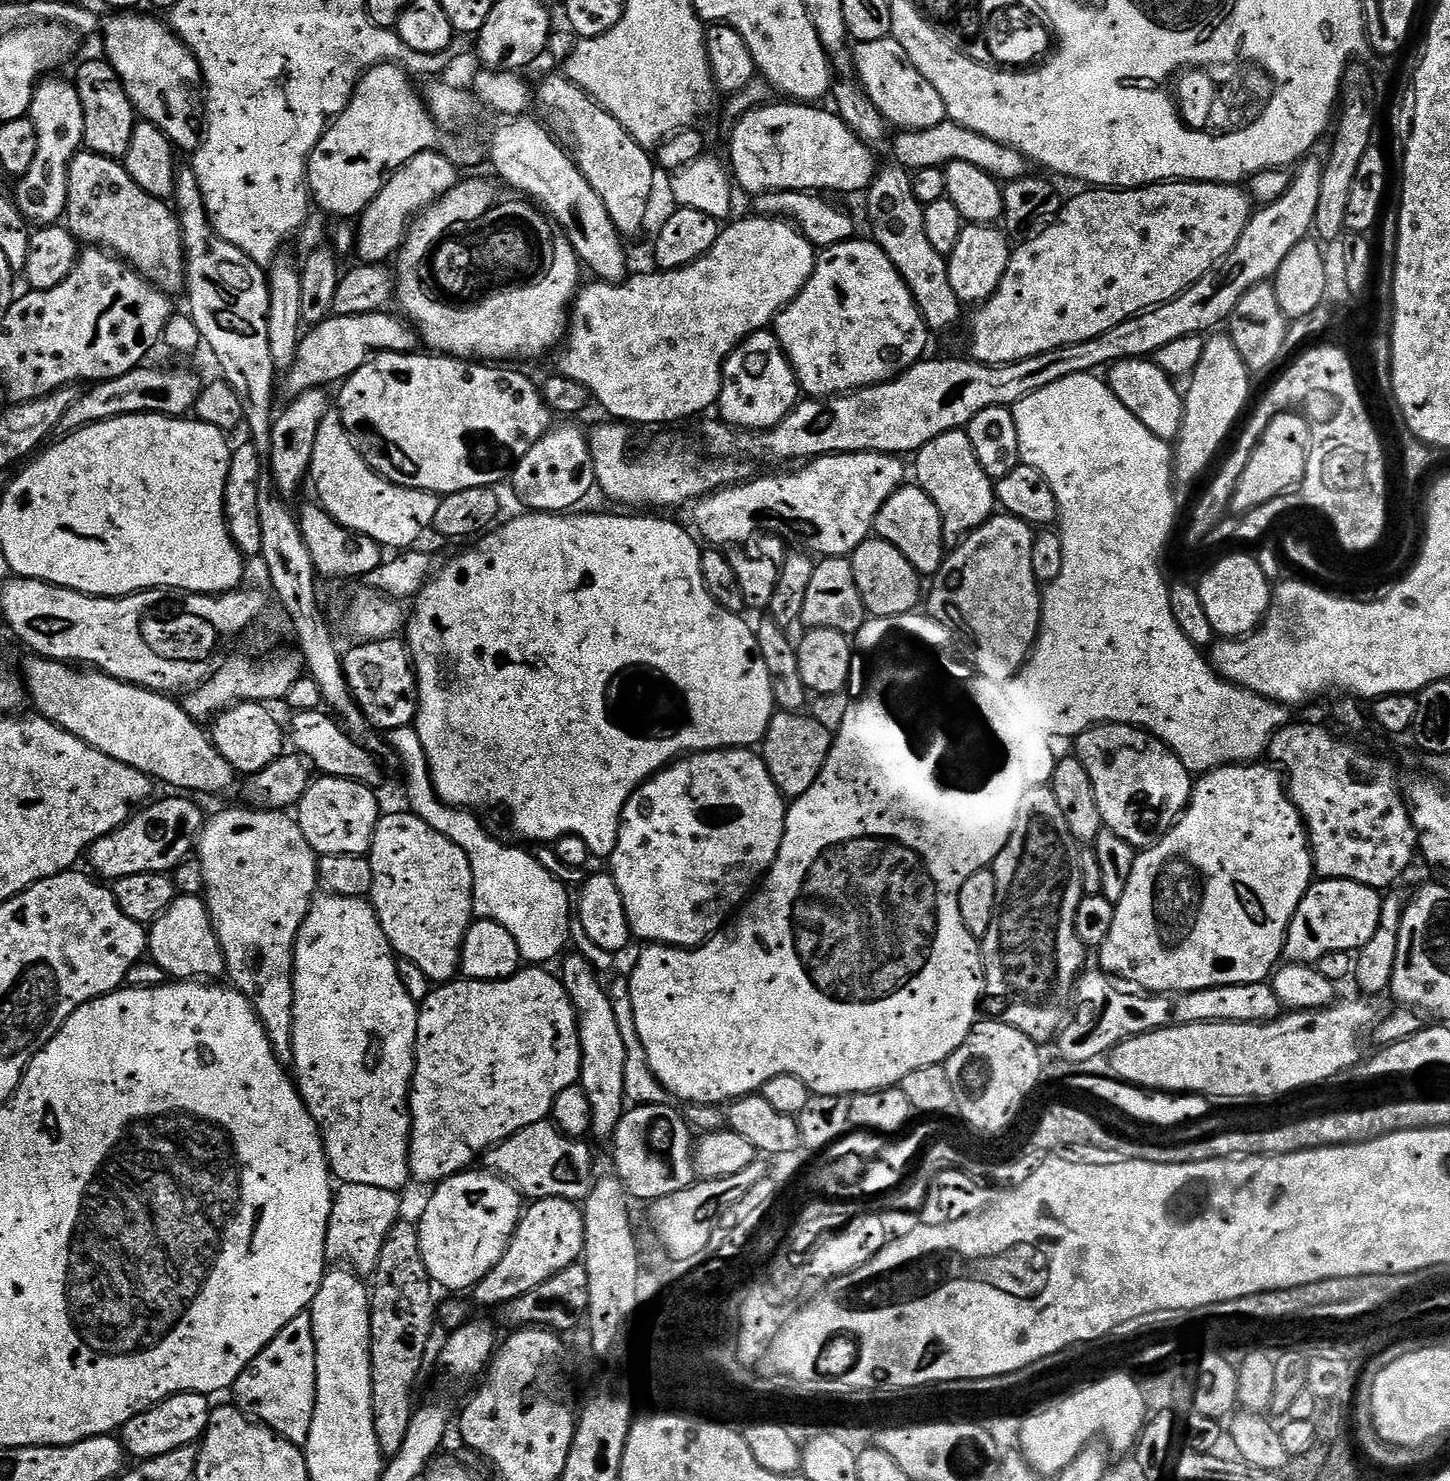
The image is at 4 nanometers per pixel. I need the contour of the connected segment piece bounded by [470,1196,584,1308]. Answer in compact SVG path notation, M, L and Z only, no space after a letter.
M548 1196L545 1200L531 1201L523 1209L520 1221L516 1224L514 1234L510 1238L498 1266L494 1266L494 1270L490 1270L490 1274L486 1274L486 1278L482 1278L476 1283L476 1287L471 1289L470 1296L473 1296L478 1303L485 1304L488 1308L494 1307L495 1304L495 1308L503 1306L522 1295L526 1295L528 1291L541 1286L551 1276L557 1275L560 1271L566 1270L572 1264L577 1263L583 1257L583 1254L584 1214L581 1205L574 1200L563 1200L553 1196Z

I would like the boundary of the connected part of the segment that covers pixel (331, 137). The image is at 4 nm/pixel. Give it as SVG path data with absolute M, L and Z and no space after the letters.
M380 65L360 77L354 94L346 110L325 130L324 137L318 142L308 159L308 190L310 200L324 212L336 218L356 218L374 202L382 190L384 181L401 168L410 158L423 152L433 151L437 147L436 134L438 127L433 120L421 93L416 93L407 72L395 65Z

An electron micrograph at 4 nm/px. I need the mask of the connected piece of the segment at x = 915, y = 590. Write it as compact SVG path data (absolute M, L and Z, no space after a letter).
M869 538L867 540L863 540L860 545L852 552L851 557L852 561L852 569L854 570L854 582L858 582L858 594L862 594L862 602L864 603L864 611L865 613L871 614L872 616L901 616L902 614L906 614L907 612L916 612L918 606L916 603L921 603L922 600L922 588L920 592L920 583L922 583L922 577L919 572L916 571L916 568L913 564L906 558L906 554L902 554L902 550L898 550L891 544L890 542L886 542L885 540L879 538Z

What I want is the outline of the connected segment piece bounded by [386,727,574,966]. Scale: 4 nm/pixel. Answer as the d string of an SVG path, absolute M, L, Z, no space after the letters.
M415 727L396 728L387 733L386 740L392 743L392 748L404 767L404 788L408 791L407 811L422 818L422 822L438 830L438 834L450 838L450 842L454 842L454 846L461 848L466 858L470 858L473 917L498 922L498 926L508 931L510 938L518 942L520 959L525 965L551 965L551 960L556 955L559 957L565 951L563 948L570 944L574 900L573 897L568 897L569 885L546 870L528 848L511 848L510 845L495 840L480 825L480 820L476 817L479 815L442 803L432 788L426 750Z

